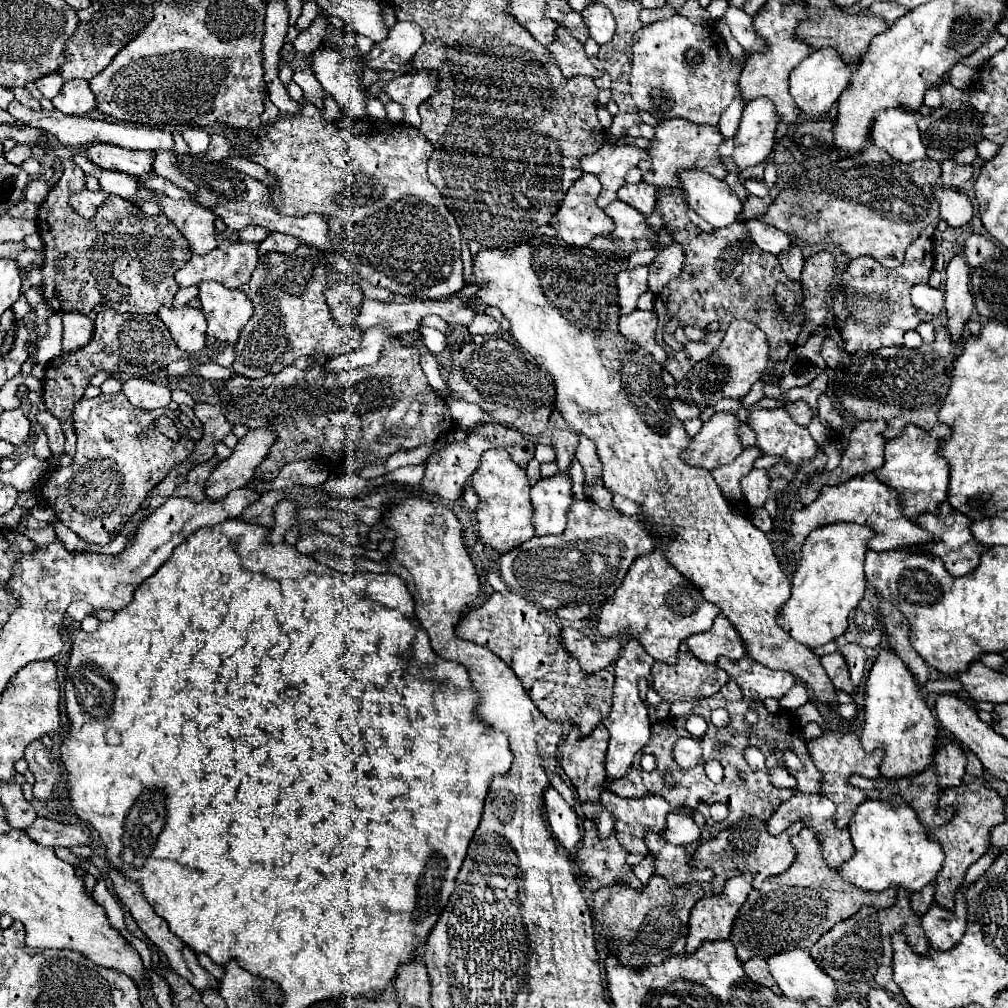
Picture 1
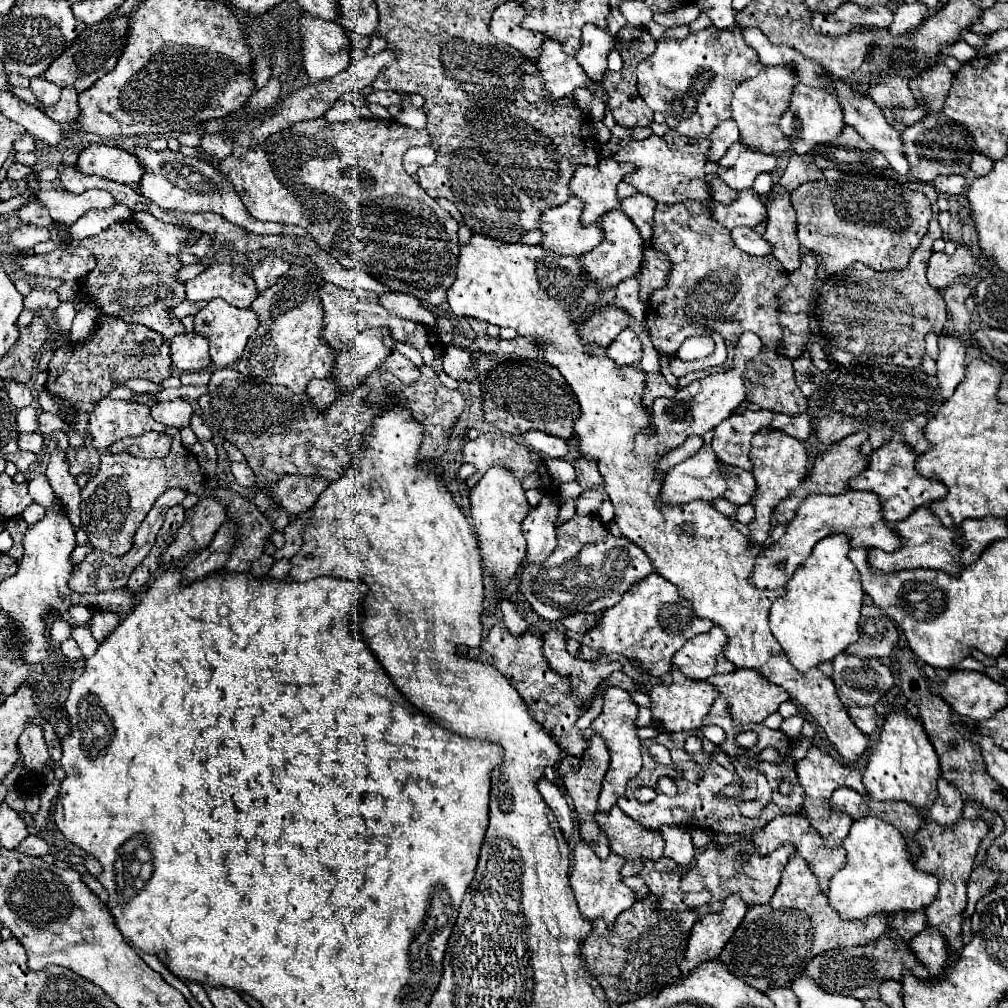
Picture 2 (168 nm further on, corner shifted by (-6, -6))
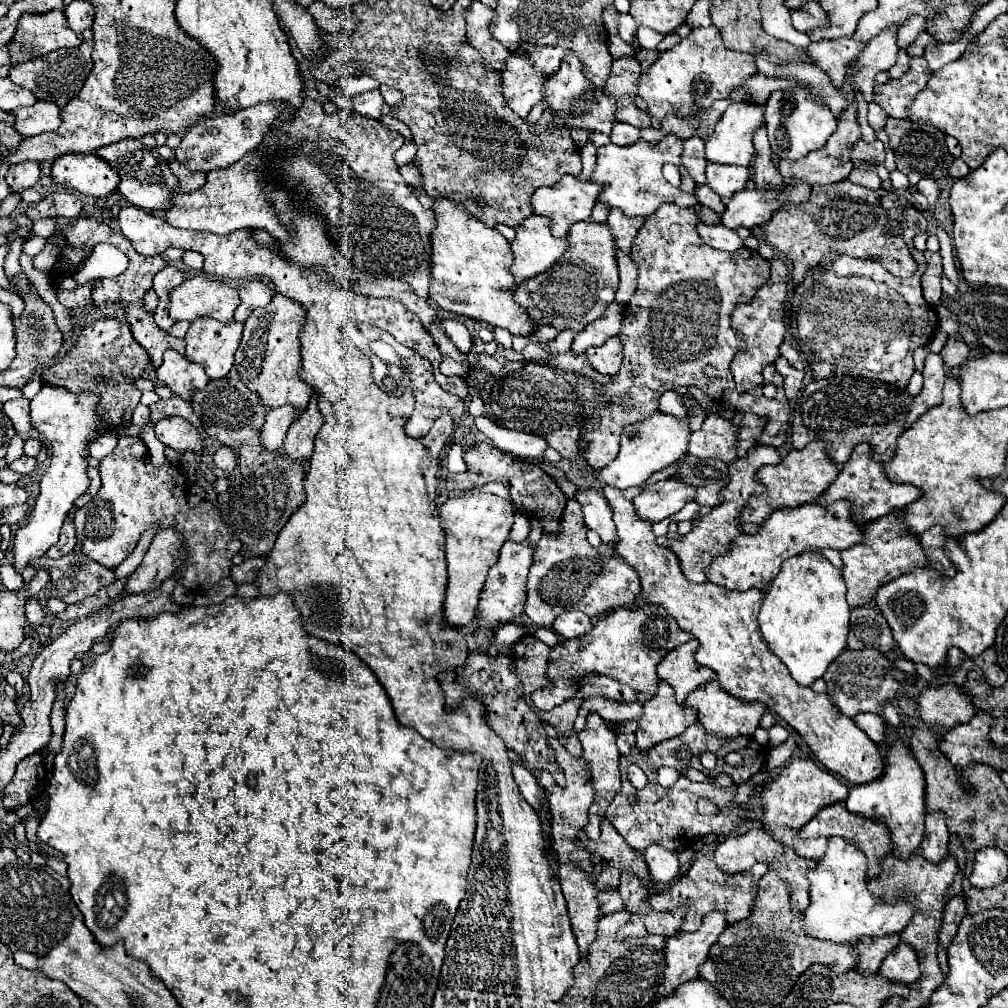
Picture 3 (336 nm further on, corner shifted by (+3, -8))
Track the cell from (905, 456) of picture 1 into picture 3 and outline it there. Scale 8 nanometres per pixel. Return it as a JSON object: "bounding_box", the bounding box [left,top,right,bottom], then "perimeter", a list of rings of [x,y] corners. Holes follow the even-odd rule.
{"bounding_box":[818,444,922,526],"perimeter":[[[858,444],[854,446],[850,460],[842,466],[838,478],[830,484],[830,488],[818,496],[818,504],[830,504],[836,500],[850,500],[852,502],[852,520],[858,526],[864,526],[880,516],[888,516],[892,512],[900,512],[904,506],[908,506],[910,502],[918,500],[922,494],[920,488],[914,488],[912,484],[892,484],[886,476],[884,476],[884,466],[880,462],[872,460],[870,454],[870,446],[866,444]]]}

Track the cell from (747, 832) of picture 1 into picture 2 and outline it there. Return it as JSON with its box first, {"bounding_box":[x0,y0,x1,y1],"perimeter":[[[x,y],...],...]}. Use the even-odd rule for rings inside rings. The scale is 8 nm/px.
{"bounding_box":[681,836,795,912],"perimeter":[[[747,836],[725,848],[707,848],[697,856],[695,864],[685,872],[685,876],[681,880],[681,890],[683,892],[699,892],[699,890],[707,888],[713,894],[713,898],[709,902],[711,912],[719,912],[723,906],[723,900],[731,892],[739,892],[749,906],[767,904],[771,900],[775,888],[779,886],[781,872],[785,870],[787,860],[793,852],[795,852],[795,846],[791,846],[791,842],[787,842],[781,848],[777,848],[775,852],[761,856],[757,852],[753,840]]]}

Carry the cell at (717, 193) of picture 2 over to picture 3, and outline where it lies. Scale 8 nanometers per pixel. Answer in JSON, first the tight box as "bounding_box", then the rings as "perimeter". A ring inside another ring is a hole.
{"bounding_box":[694,186,724,214],"perimeter":[[[696,186],[696,188],[694,188],[694,196],[696,196],[696,200],[698,200],[702,206],[708,206],[708,208],[712,208],[712,210],[718,212],[718,214],[724,212],[722,200],[718,198],[718,194],[714,194],[714,192],[710,190],[710,186]]]}

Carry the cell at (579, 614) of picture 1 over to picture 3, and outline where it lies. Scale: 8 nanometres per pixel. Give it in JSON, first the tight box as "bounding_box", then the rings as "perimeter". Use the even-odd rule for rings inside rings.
{"bounding_box":[552,612,592,638],"perimeter":[[[564,612],[554,620],[552,628],[562,638],[580,638],[592,630],[592,622],[582,612]]]}

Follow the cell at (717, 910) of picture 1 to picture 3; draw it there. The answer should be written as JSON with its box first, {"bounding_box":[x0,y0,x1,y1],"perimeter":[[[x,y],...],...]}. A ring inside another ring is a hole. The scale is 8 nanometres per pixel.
{"bounding_box":[656,912,726,998],"perimeter":[[[710,912],[702,918],[702,924],[696,932],[678,932],[674,938],[666,938],[664,946],[664,956],[666,956],[666,970],[664,970],[664,982],[656,990],[656,998],[670,996],[680,984],[698,978],[698,966],[708,960],[708,950],[716,942],[716,938],[722,934],[726,928],[726,920],[722,912]]]}

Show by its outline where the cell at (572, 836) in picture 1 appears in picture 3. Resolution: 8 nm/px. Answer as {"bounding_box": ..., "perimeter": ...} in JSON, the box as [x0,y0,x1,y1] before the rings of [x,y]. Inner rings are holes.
{"bounding_box":[512,762,542,810],"perimeter":[[[512,762],[512,774],[514,774],[514,780],[516,780],[522,796],[526,798],[526,802],[534,810],[540,810],[542,808],[542,790],[538,786],[536,776],[530,770],[522,768],[518,762]]]}

